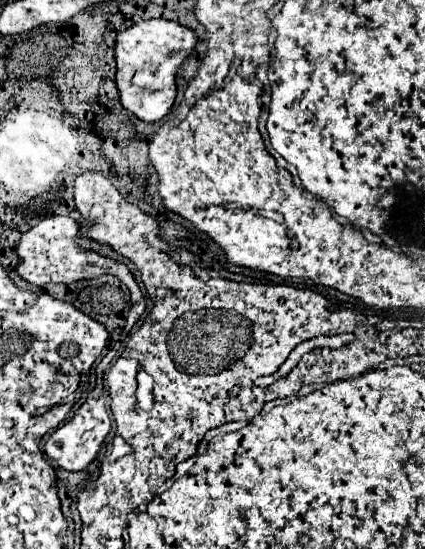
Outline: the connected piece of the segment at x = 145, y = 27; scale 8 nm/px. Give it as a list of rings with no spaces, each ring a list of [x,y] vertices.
[[[141,20],[135,26],[127,28],[125,32],[117,34],[115,84],[123,108],[133,112],[143,122],[161,120],[169,112],[177,96],[177,86],[175,86],[177,68],[193,52],[195,44],[197,38],[193,30],[171,20]]]

